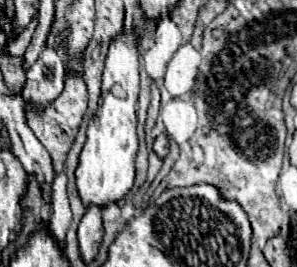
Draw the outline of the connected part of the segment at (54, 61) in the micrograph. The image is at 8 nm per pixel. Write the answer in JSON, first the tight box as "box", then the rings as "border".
{"box":[22,46,64,106],"border":[[[44,46],[40,58],[30,66],[26,74],[28,82],[22,90],[22,98],[26,102],[48,106],[64,88],[64,62],[52,46]]]}

